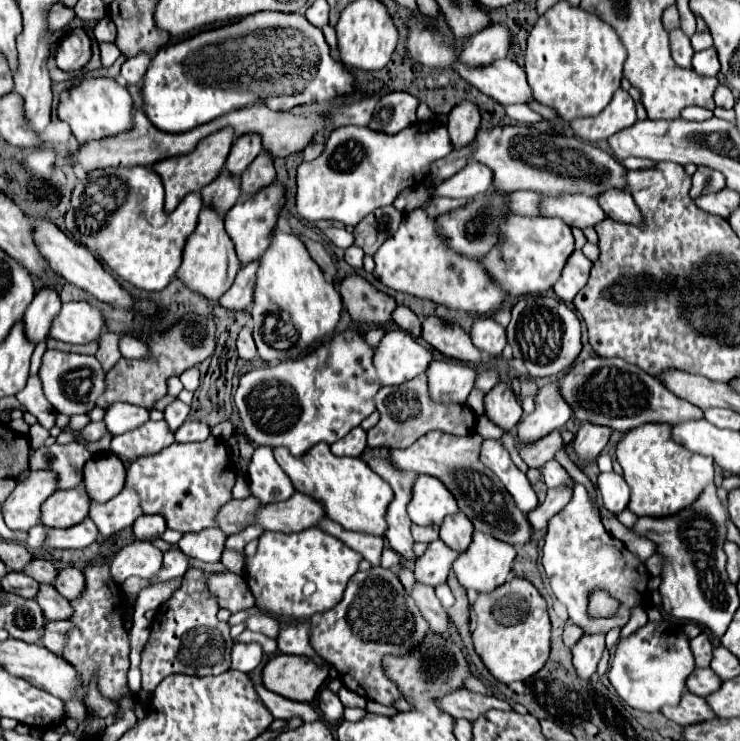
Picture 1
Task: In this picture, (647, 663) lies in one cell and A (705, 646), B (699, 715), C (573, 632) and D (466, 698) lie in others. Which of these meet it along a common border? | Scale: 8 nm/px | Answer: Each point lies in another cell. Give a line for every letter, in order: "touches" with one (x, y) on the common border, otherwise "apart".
A: touches (692, 653)
B: touches (676, 704)
C: apart
D: apart

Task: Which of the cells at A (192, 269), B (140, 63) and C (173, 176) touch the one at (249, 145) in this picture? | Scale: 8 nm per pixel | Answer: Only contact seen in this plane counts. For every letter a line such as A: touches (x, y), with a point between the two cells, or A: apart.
A: apart
B: apart
C: touches (228, 153)

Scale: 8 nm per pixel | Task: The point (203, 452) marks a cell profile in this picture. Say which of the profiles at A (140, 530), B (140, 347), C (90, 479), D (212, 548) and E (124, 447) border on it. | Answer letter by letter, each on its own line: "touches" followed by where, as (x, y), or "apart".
A: touches (157, 514)
B: apart
C: touches (125, 476)
D: touches (199, 530)
E: touches (152, 454)

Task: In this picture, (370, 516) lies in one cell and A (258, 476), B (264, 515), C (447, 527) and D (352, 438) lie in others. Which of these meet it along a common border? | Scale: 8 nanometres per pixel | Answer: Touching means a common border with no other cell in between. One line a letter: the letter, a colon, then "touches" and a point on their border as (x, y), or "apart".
A: touches (283, 470)
B: touches (316, 499)
C: apart
D: touches (342, 457)

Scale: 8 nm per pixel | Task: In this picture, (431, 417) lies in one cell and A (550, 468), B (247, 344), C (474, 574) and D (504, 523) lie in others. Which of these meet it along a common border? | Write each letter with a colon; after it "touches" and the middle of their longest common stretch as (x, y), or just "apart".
A: apart
B: apart
C: apart
D: touches (431, 431)

